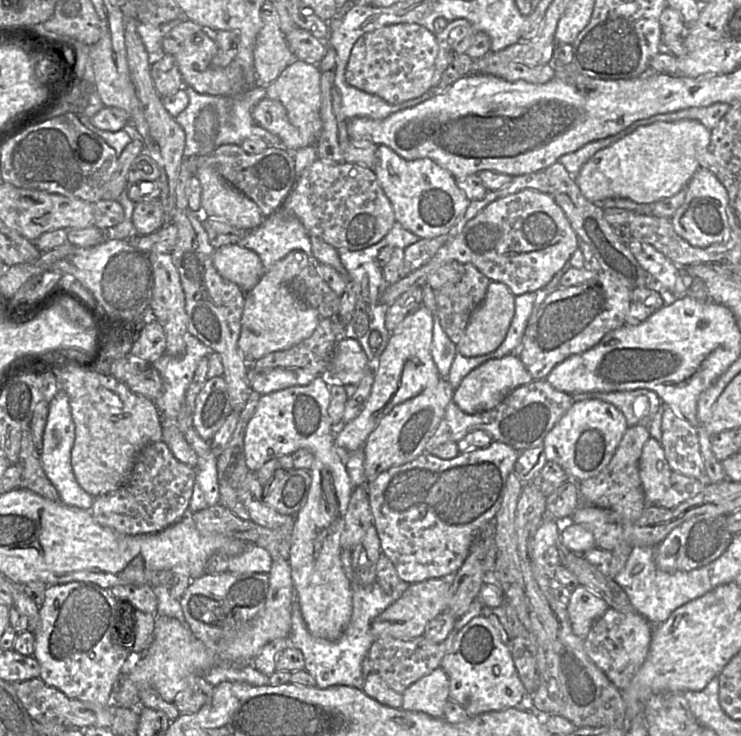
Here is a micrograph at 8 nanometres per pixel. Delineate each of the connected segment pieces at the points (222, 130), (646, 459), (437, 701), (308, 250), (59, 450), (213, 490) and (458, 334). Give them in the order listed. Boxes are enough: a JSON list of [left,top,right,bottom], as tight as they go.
[[175,84,286,157],[639,438,671,504],[402,667,449,718],[237,208,318,271],[40,391,94,510],[184,428,220,507],[434,263,491,345]]

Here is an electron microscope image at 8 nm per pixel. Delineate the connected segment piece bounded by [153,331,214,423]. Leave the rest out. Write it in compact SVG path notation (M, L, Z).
M188 331L184 335L186 351L183 356L164 353L153 362L163 386L161 395L154 401L163 419L177 423L186 392L200 360L214 352Z

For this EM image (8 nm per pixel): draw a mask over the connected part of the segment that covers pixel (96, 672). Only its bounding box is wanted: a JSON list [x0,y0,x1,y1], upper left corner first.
[33,581,132,705]

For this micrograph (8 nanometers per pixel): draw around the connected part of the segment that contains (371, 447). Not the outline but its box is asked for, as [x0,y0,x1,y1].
[364,378,454,481]

